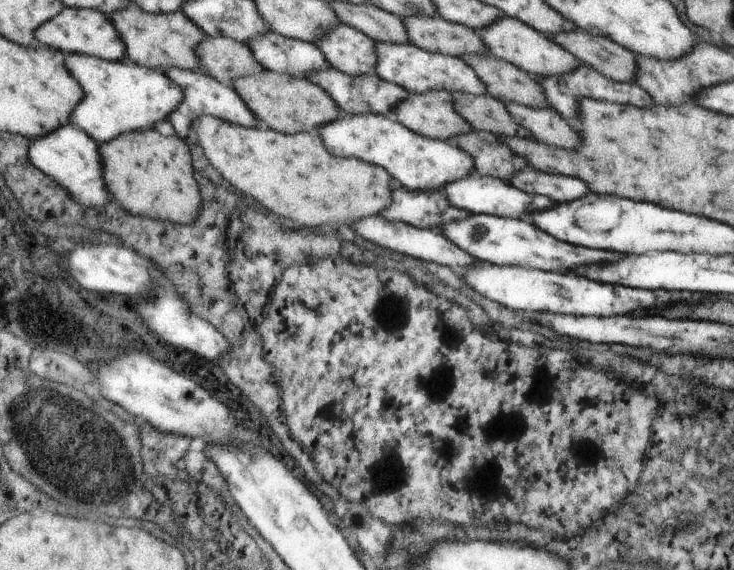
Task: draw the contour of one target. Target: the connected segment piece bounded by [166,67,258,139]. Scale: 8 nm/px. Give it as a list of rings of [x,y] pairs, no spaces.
[[[173,67],[166,70],[166,74],[185,89],[185,100],[168,120],[173,124],[177,135],[180,137],[184,139],[188,138],[188,134],[192,130],[192,124],[194,124],[194,120],[198,116],[213,115],[225,121],[234,122],[238,125],[246,124],[246,126],[253,126],[258,123],[258,120],[250,112],[245,102],[241,100],[241,97],[238,96],[236,90],[218,81],[204,70]]]

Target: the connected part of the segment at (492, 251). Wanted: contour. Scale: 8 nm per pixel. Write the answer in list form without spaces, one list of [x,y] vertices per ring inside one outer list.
[[[472,213],[467,218],[442,225],[440,232],[447,240],[452,241],[474,259],[496,265],[517,265],[542,271],[574,273],[573,270],[578,266],[613,261],[622,256],[619,253],[580,247],[557,240],[556,237],[537,228],[527,218],[514,219]]]

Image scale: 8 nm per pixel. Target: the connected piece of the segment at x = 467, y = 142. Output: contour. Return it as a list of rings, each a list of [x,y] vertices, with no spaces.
[[[472,130],[462,135],[456,135],[452,138],[457,148],[464,149],[470,157],[473,158],[474,173],[481,176],[489,175],[497,177],[499,180],[510,182],[513,175],[528,166],[527,161],[522,156],[515,156],[510,148],[507,148],[501,141],[497,140],[498,136],[487,131]]]

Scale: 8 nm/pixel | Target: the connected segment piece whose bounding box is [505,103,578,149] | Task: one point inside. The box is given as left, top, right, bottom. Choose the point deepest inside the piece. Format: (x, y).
(545, 125)

